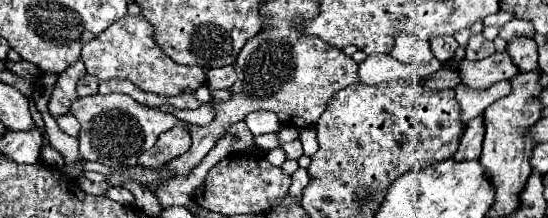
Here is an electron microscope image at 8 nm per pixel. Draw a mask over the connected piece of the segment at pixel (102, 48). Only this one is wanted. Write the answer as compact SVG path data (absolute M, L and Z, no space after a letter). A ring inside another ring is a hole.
M123 16L97 38L87 42L81 50L81 58L89 74L99 80L125 78L131 80L141 90L149 90L157 96L177 96L183 92L193 92L205 84L205 70L199 66L179 66L169 56L161 52L155 44L151 24L141 16Z

